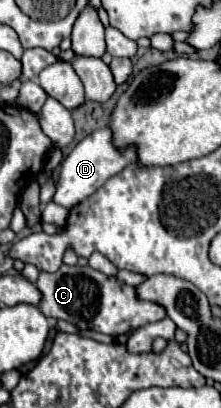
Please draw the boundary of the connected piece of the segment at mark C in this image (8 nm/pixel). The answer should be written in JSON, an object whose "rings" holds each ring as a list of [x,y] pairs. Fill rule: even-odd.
{"rings":[[[62,265],[56,273],[40,273],[36,287],[42,293],[38,309],[46,317],[64,319],[78,329],[114,335],[166,317],[166,309],[160,303],[146,303],[144,299],[138,299],[132,285],[126,285],[116,277],[108,277],[90,265]]]}

